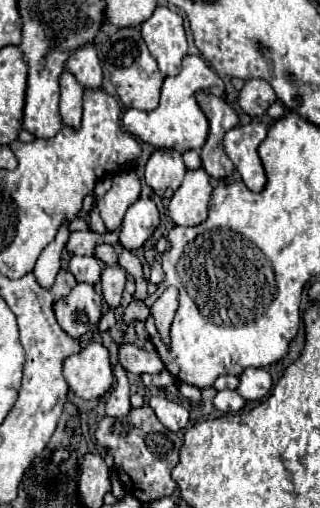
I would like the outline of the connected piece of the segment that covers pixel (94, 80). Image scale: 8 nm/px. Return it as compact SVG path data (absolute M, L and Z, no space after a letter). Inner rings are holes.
M91 43L81 45L67 59L65 67L77 77L77 81L83 87L89 87L89 89L99 89L101 87L101 79L103 79L103 75L101 75L101 63L99 63L95 47Z

